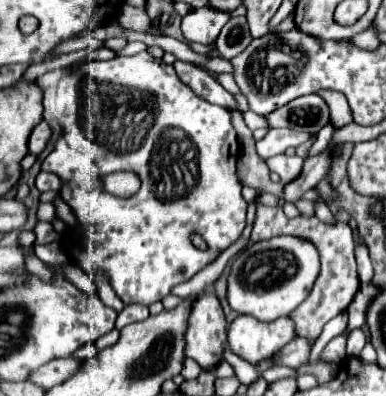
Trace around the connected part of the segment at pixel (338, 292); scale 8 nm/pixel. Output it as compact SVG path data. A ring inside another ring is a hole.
M258 206L256 220L252 226L250 240L258 242L264 238L272 236L282 236L282 234L296 234L300 238L308 238L310 242L316 244L320 250L320 262L322 262L322 274L316 280L316 286L312 288L310 296L290 314L290 320L296 326L296 338L306 338L310 344L316 342L320 336L324 324L332 320L334 316L346 312L346 308L352 302L352 296L360 288L360 280L356 274L356 258L354 258L354 240L352 240L352 228L348 222L336 222L336 224L324 224L318 218L286 218L282 208L266 208Z

